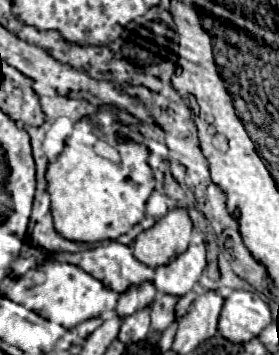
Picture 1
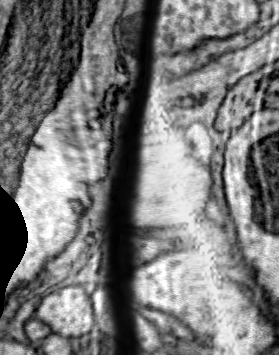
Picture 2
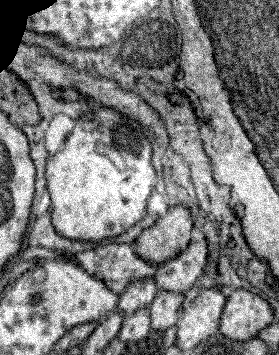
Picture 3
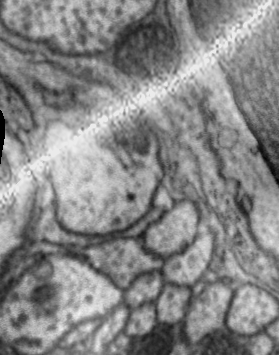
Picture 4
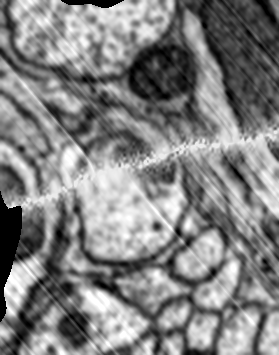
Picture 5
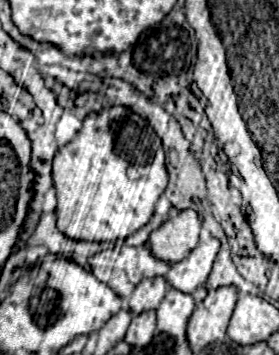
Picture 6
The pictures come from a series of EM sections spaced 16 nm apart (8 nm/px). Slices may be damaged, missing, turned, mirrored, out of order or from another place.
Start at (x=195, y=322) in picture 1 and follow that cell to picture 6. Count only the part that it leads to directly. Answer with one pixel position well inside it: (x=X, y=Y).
(x=209, y=321)

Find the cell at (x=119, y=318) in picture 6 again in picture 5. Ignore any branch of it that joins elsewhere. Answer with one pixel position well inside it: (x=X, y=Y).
(x=147, y=347)

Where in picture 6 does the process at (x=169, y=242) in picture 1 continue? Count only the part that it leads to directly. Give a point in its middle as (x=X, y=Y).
(x=177, y=238)

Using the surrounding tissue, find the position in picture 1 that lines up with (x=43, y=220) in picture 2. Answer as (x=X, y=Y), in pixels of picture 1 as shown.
(x=267, y=224)

